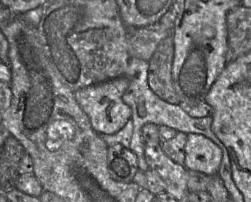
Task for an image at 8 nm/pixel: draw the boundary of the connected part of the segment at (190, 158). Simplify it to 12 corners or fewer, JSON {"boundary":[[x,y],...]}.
{"boundary":[[190,133],[184,166],[218,174],[221,149],[204,135]]}

